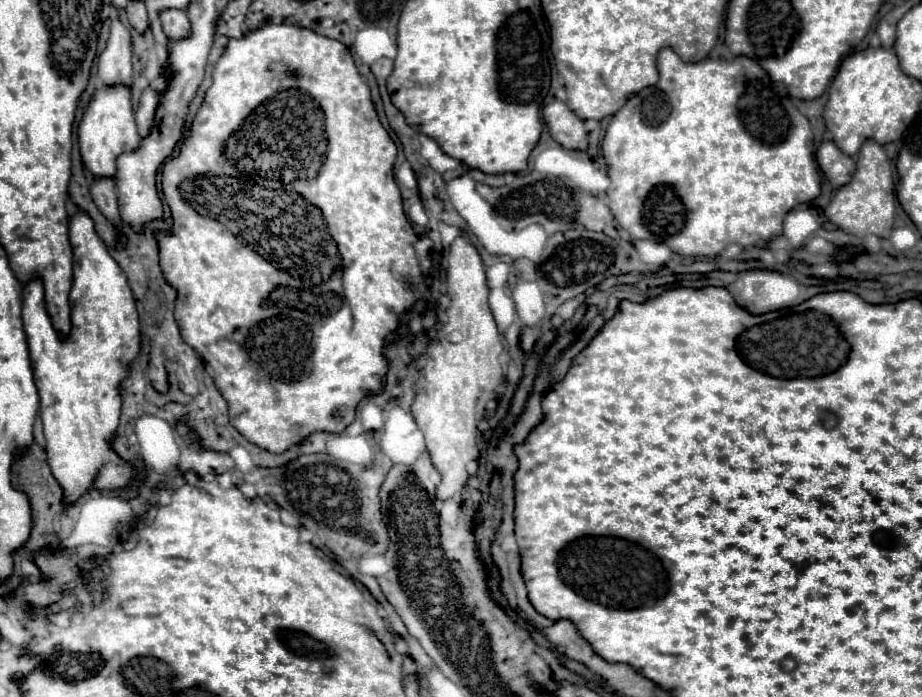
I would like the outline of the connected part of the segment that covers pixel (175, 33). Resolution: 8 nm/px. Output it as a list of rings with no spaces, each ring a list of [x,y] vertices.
[[[165,10],[161,12],[163,32],[169,40],[185,40],[191,34],[191,22],[183,10]]]

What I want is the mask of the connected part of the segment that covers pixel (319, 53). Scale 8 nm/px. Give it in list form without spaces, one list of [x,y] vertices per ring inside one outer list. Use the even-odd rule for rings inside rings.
[[[281,22],[281,24],[267,24],[267,26],[261,26],[259,30],[253,30],[251,34],[247,34],[245,38],[239,38],[239,40],[231,40],[227,44],[227,50],[223,52],[223,56],[219,58],[219,62],[215,64],[215,70],[213,70],[213,84],[211,88],[207,90],[205,94],[205,100],[193,120],[193,126],[191,126],[191,136],[187,142],[181,144],[181,154],[179,158],[173,158],[165,164],[163,168],[163,196],[171,208],[171,214],[175,218],[175,228],[173,228],[173,234],[159,234],[157,240],[159,240],[159,252],[161,252],[161,268],[163,268],[163,274],[165,274],[165,280],[179,292],[177,294],[177,304],[175,304],[175,318],[179,322],[179,328],[181,328],[181,336],[183,340],[195,348],[203,358],[205,362],[213,368],[215,372],[215,384],[217,388],[221,390],[221,394],[225,396],[227,404],[229,404],[229,418],[231,418],[231,424],[253,444],[257,444],[259,448],[265,448],[273,454],[281,454],[285,452],[289,446],[293,444],[301,444],[305,438],[309,438],[311,434],[315,432],[333,432],[333,434],[339,434],[343,432],[353,420],[355,420],[355,408],[359,404],[359,400],[363,400],[365,396],[371,396],[371,394],[379,394],[383,390],[383,378],[377,374],[377,370],[387,370],[387,364],[389,360],[385,358],[383,354],[383,348],[385,348],[385,342],[387,342],[387,336],[389,332],[397,332],[399,330],[399,324],[401,324],[401,314],[411,310],[413,304],[417,300],[421,300],[427,292],[427,282],[425,282],[425,276],[423,276],[423,270],[419,266],[419,258],[417,258],[417,252],[413,248],[413,244],[419,240],[419,236],[415,234],[411,222],[407,220],[405,212],[403,212],[403,204],[401,204],[401,194],[399,194],[399,188],[395,184],[395,178],[393,178],[393,162],[397,158],[397,146],[393,142],[393,138],[389,136],[389,132],[383,128],[381,120],[379,120],[379,114],[375,110],[375,102],[371,98],[371,90],[369,86],[361,80],[361,74],[357,72],[357,66],[351,58],[351,50],[337,42],[337,40],[331,40],[331,38],[325,38],[325,36],[319,36],[315,34],[313,30],[307,30],[307,28],[299,28],[299,26],[293,26],[293,24],[287,24],[287,22]],[[275,62],[281,62],[287,66],[287,72],[275,72],[271,70],[271,66]],[[313,208],[317,212],[321,212],[323,216],[313,216]],[[409,276],[417,276],[419,278],[419,284],[413,284],[413,280]],[[333,282],[341,282],[341,302],[345,298],[345,302],[339,306],[339,302],[335,304],[335,300],[329,300],[329,302],[317,302],[317,294],[333,294]],[[251,328],[253,328],[253,344],[245,344],[249,340],[249,334],[251,334]]]

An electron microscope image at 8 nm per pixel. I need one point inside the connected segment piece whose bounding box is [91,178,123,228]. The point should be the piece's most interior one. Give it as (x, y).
(103, 191)

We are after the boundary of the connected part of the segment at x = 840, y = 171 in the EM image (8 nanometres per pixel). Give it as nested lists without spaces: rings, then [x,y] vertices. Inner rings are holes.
[[[823,142],[819,146],[817,164],[833,188],[845,186],[855,172],[855,160],[845,156],[833,142]]]

